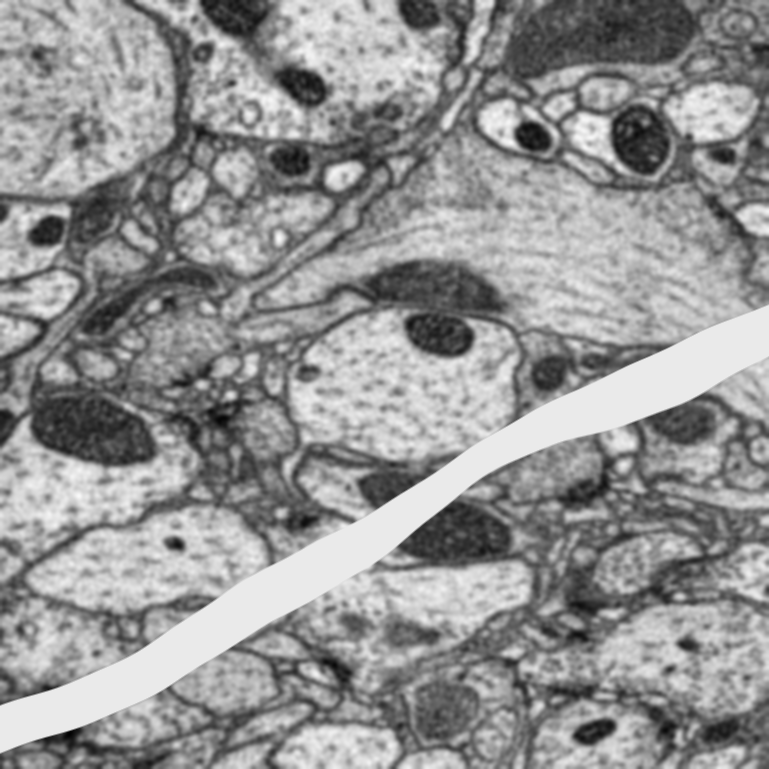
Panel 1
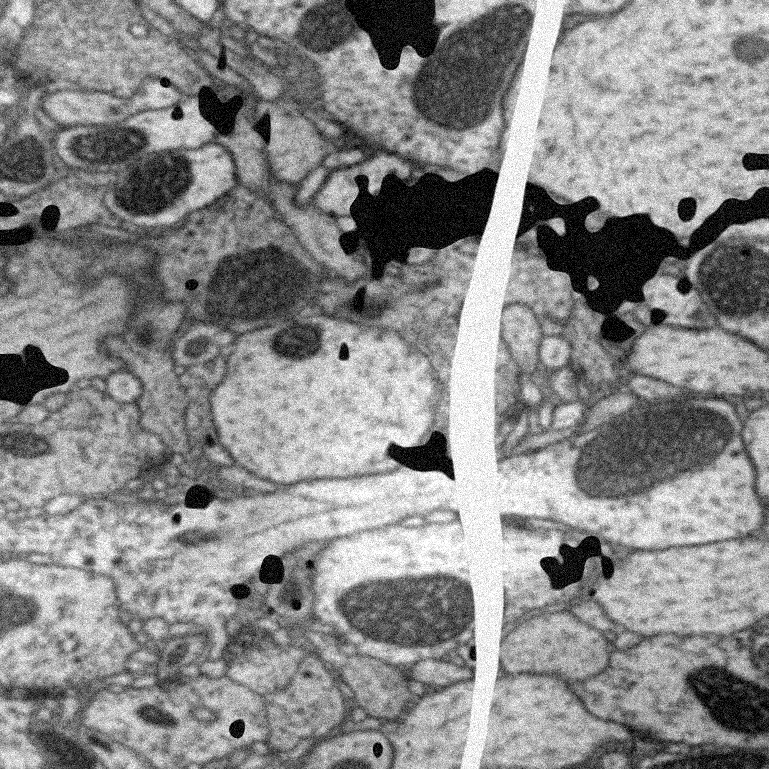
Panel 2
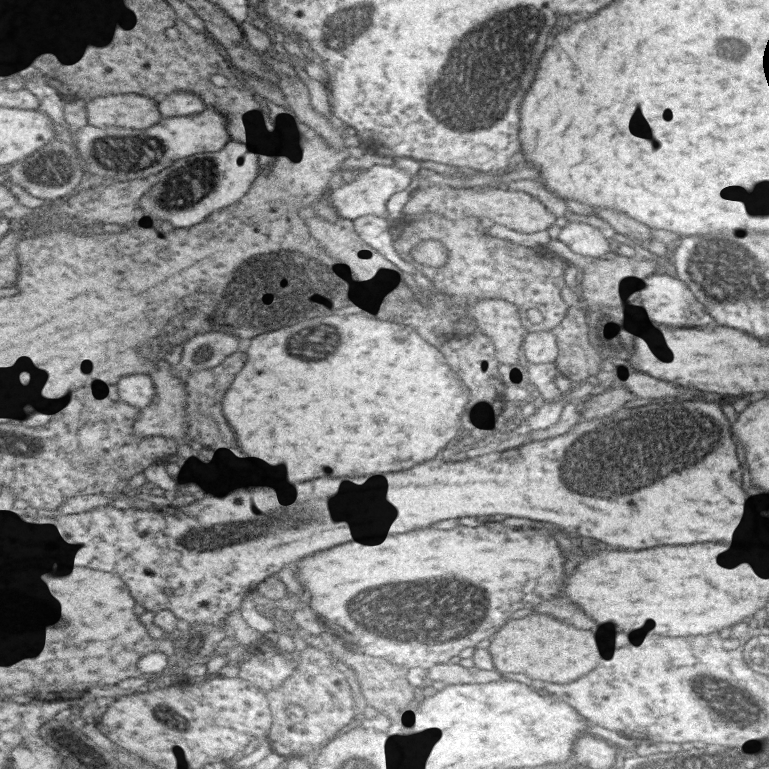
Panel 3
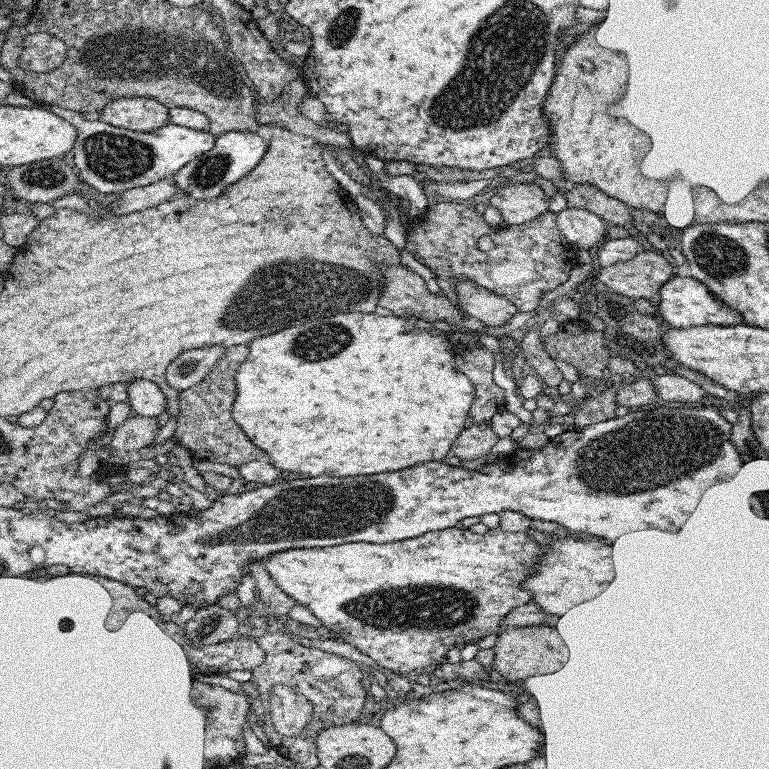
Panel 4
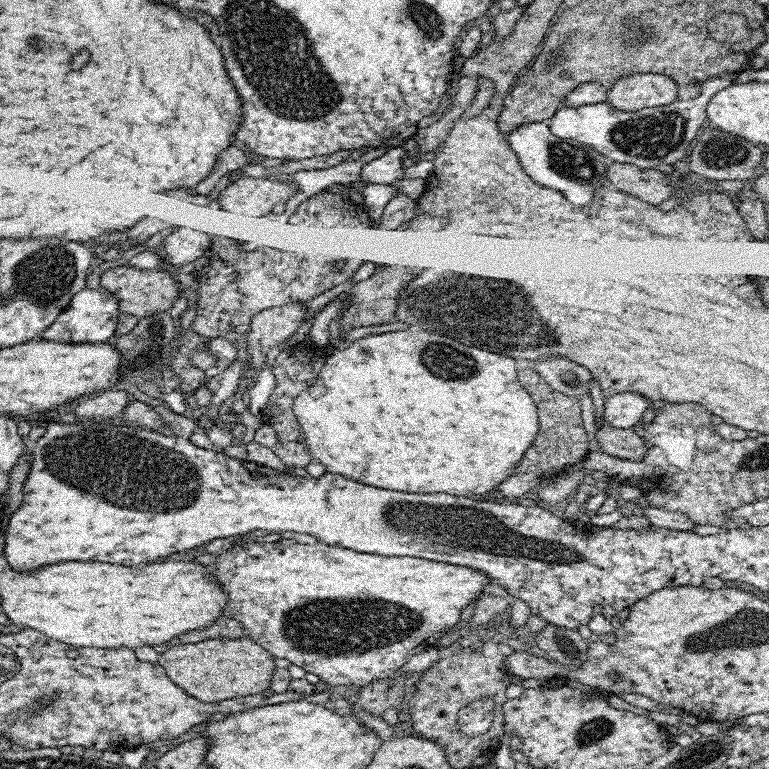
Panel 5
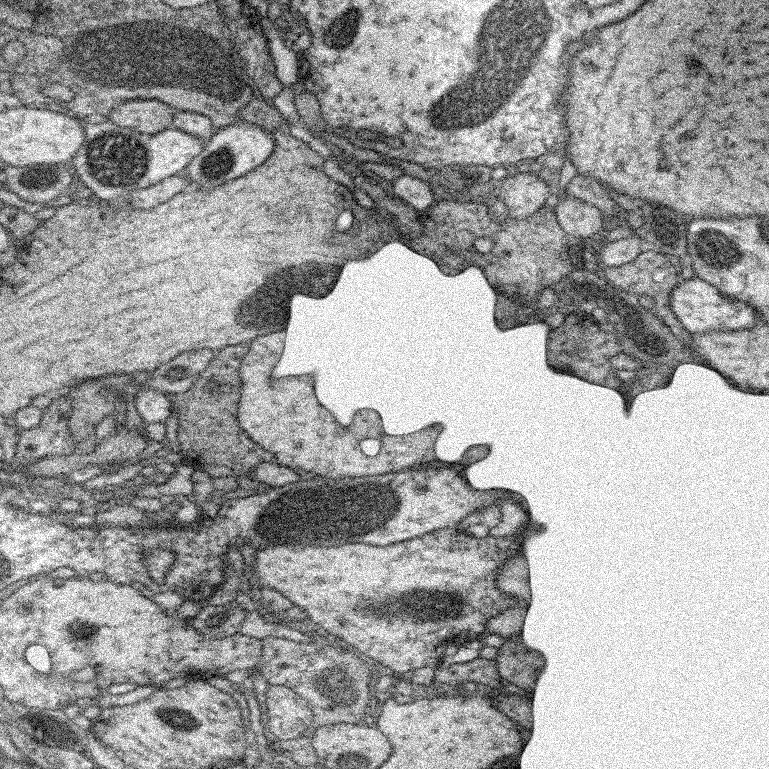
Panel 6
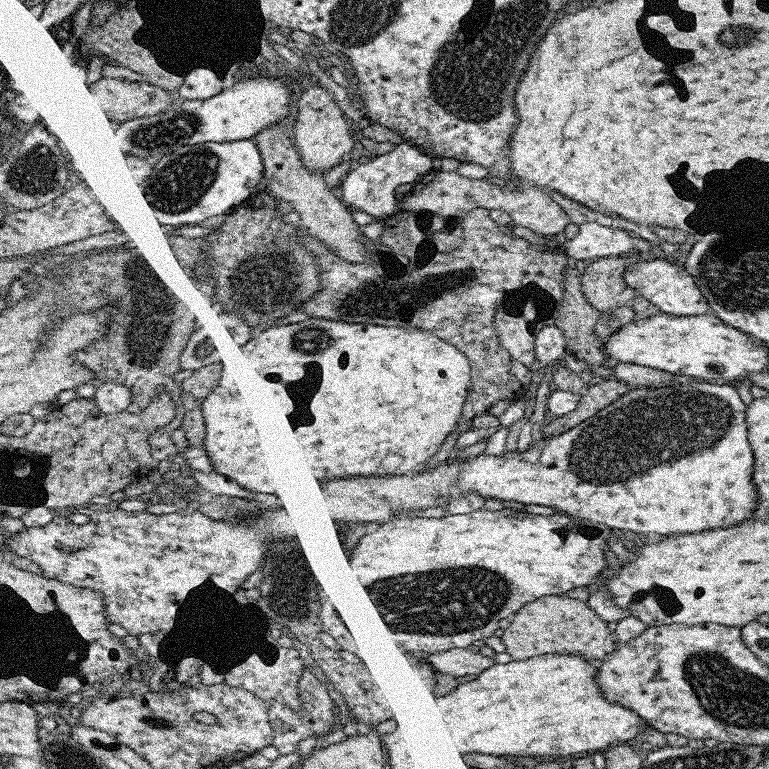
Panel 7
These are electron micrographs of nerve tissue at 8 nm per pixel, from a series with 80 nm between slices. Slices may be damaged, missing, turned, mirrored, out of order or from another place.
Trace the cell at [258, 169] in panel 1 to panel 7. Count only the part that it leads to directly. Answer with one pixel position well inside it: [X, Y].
[443, 194]

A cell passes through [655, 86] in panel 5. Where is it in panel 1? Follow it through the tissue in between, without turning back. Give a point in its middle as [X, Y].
[601, 94]

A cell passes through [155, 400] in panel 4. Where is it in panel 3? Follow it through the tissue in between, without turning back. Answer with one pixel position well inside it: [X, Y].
[139, 390]

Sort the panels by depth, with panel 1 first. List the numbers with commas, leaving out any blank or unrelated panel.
1, 6, 4, 5, 3, 2, 7

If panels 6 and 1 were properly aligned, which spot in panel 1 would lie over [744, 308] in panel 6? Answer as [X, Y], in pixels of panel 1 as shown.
[16, 292]

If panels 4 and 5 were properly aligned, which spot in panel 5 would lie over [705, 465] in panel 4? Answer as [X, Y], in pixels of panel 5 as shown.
[61, 484]

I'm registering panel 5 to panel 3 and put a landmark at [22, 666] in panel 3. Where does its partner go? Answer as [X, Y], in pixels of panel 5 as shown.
[744, 684]

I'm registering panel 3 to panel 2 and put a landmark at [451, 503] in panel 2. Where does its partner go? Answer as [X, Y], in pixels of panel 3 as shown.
[470, 505]

